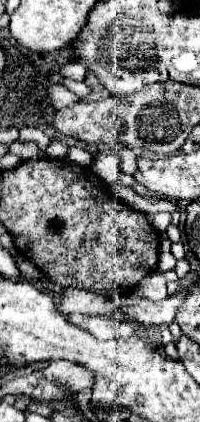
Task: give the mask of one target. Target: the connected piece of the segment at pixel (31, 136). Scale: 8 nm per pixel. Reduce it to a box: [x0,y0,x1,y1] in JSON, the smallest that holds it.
[19,127,51,157]

